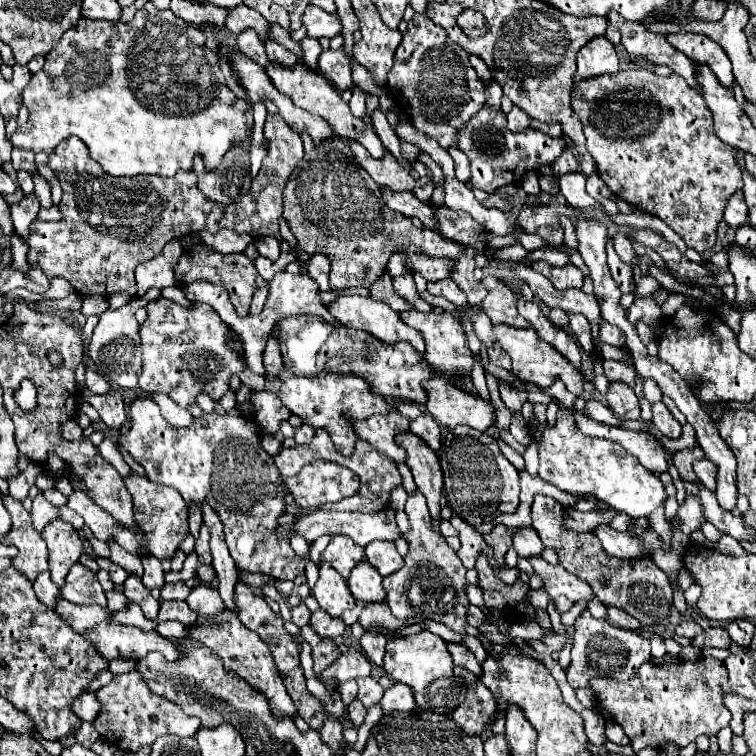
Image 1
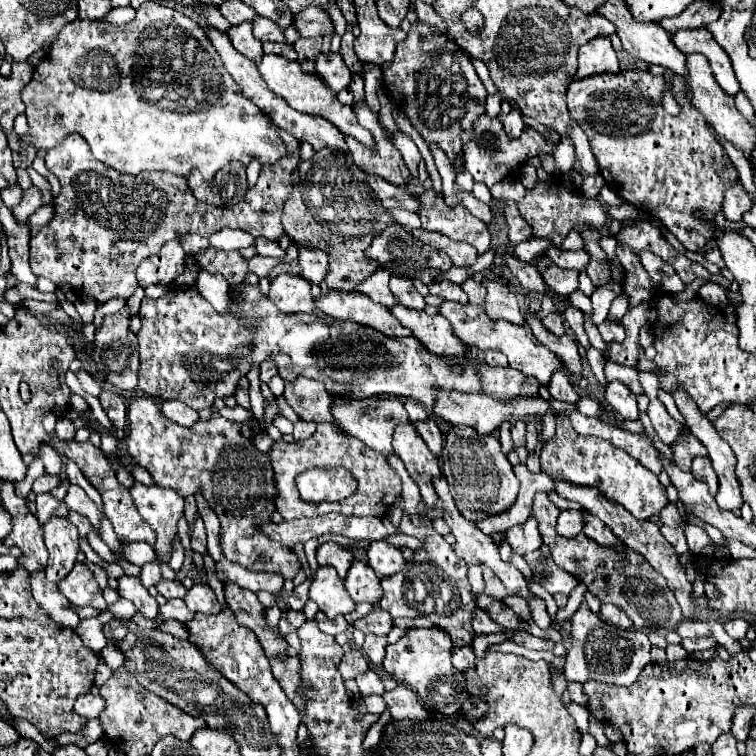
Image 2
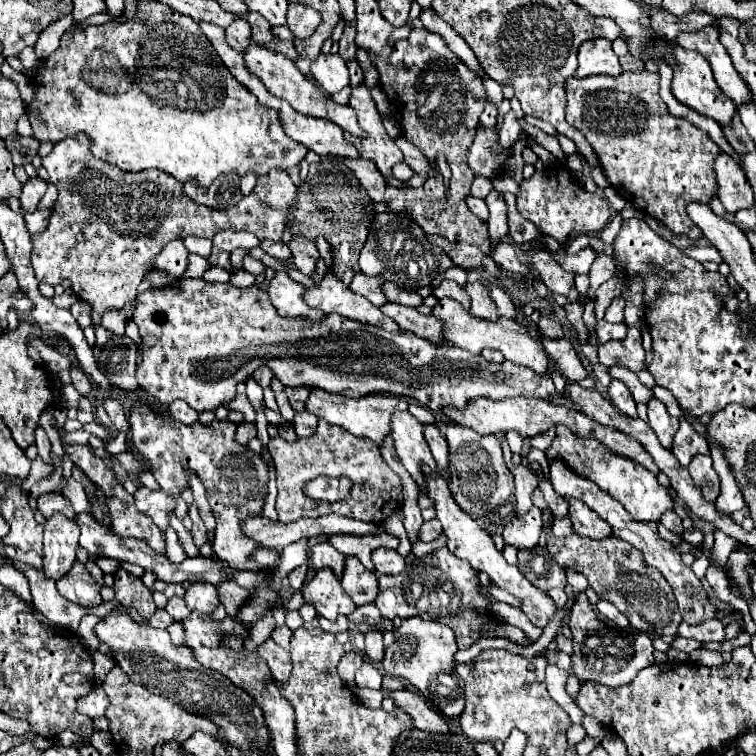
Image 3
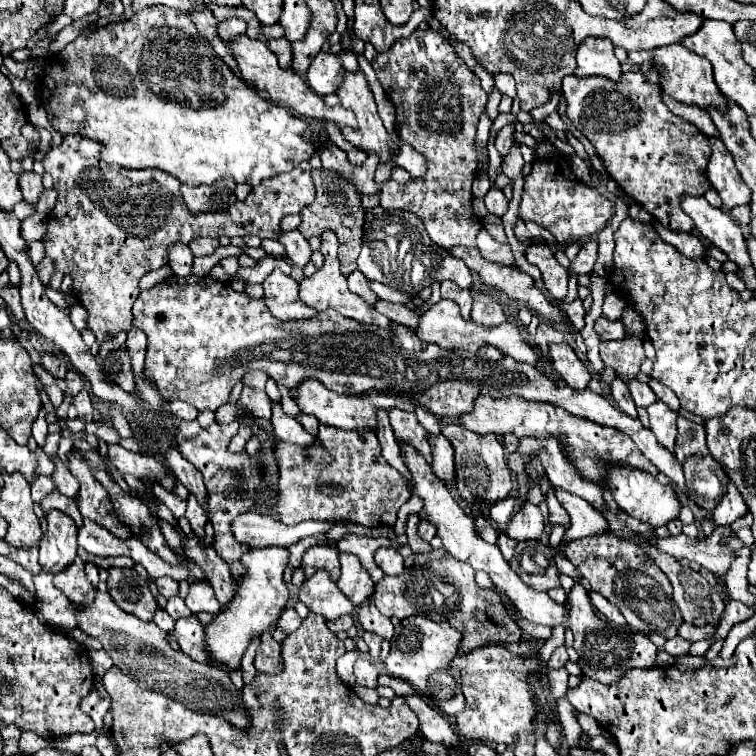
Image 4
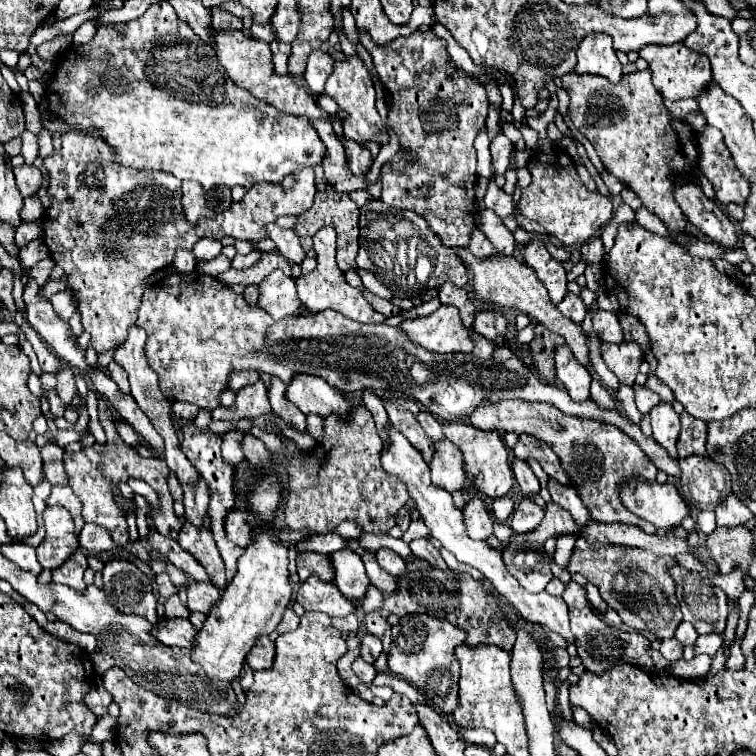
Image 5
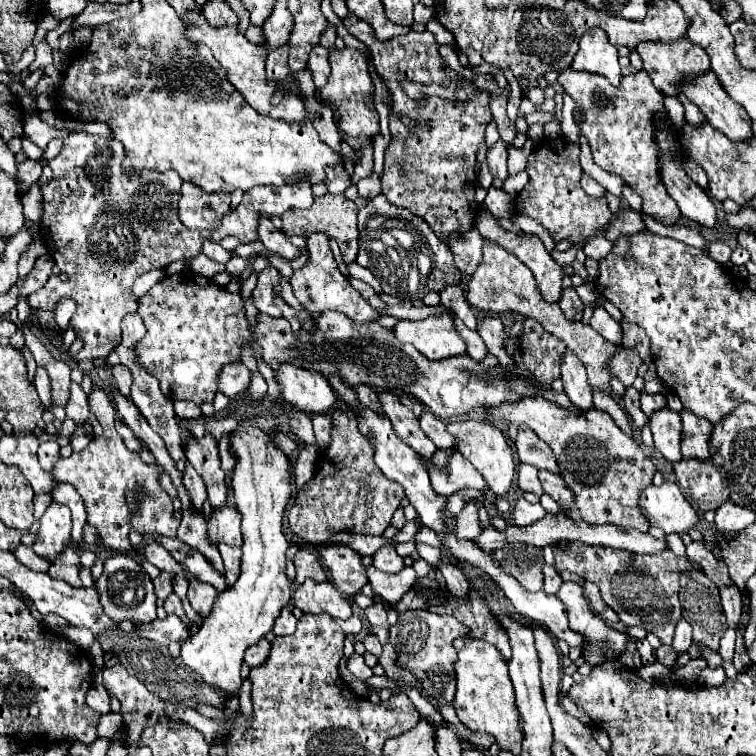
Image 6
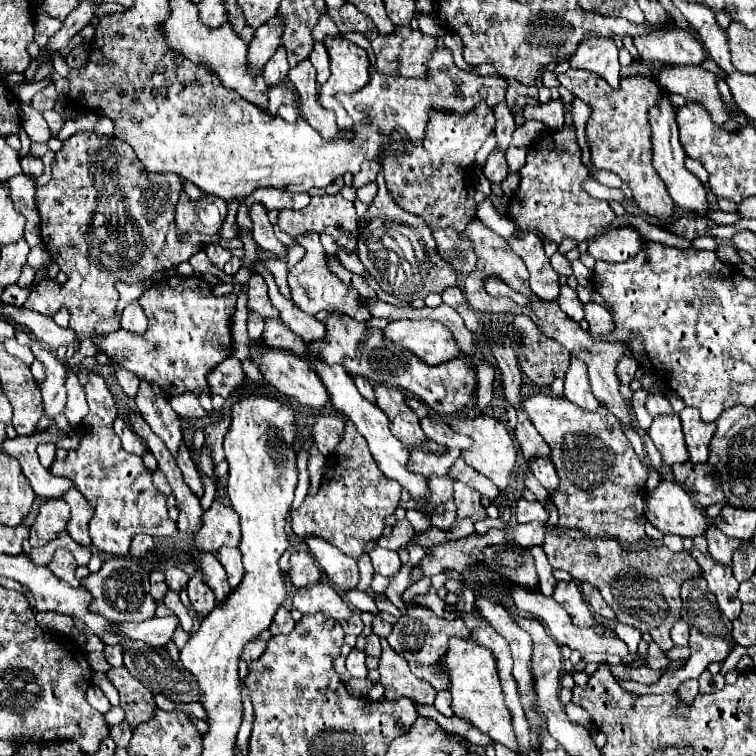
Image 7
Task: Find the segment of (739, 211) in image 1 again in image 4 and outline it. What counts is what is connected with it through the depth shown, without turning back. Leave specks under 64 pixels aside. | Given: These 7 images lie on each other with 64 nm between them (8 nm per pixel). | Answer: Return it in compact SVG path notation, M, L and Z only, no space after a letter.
M708 136L710 140L710 156L708 156L708 166L706 166L706 174L710 184L716 188L718 196L722 198L724 208L732 208L738 204L748 204L750 200L750 192L748 186L744 184L744 180L740 178L740 172L734 166L732 154L724 148L722 140L716 136Z

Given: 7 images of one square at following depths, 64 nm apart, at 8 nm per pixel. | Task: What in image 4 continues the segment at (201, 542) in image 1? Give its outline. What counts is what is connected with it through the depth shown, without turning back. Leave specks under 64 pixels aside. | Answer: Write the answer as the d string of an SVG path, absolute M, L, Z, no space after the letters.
M190 494L188 496L188 510L186 510L186 518L188 518L188 522L190 522L190 526L192 526L192 530L196 532L196 536L200 534L200 536L204 536L204 526L206 526L206 520L208 520L208 512L204 510L204 506L196 500L196 496L194 494Z

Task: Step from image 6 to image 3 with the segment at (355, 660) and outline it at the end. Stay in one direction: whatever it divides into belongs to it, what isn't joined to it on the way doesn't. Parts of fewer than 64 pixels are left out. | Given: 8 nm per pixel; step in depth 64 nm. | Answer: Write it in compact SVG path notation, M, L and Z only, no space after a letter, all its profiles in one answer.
M364 662L360 666L360 670L356 672L356 684L360 688L374 688L374 690L380 690L380 684L382 682L382 674L370 664L370 662Z

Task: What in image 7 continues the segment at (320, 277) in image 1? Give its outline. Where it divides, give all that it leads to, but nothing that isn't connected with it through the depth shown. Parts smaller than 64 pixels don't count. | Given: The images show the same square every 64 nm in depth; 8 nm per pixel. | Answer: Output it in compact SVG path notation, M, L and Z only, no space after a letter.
M254 202L248 210L250 210L250 218L252 218L252 236L254 236L254 242L256 242L262 250L272 252L272 254L278 256L278 258L284 258L284 256L286 256L284 244L276 238L276 234L274 234L274 230L272 230L272 224L270 224L270 220L268 220L268 214L266 214L264 204Z

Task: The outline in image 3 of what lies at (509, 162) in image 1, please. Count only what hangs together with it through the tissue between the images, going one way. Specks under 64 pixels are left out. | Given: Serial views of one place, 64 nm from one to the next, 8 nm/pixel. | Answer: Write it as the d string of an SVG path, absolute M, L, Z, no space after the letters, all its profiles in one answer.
M478 128L472 148L468 148L468 166L474 170L476 176L494 178L502 172L502 164L510 154L510 148L506 150L498 144L498 132L494 128Z

